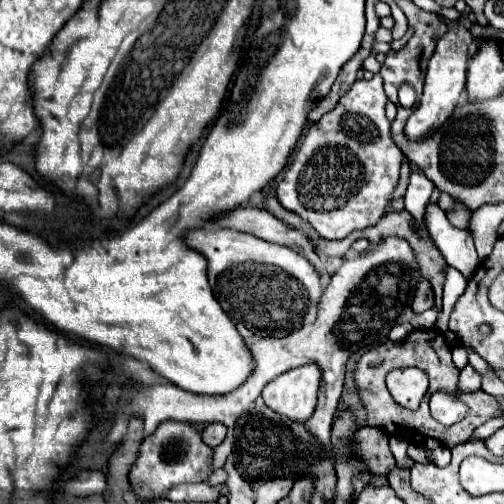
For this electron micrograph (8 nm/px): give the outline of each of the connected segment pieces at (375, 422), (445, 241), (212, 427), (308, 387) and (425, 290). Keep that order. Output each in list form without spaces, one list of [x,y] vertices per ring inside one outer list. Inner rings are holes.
[[[430,328],[430,330],[412,330],[412,334],[400,340],[400,342],[387,340],[383,344],[370,348],[356,364],[354,382],[356,382],[356,392],[358,392],[362,404],[364,404],[366,412],[368,412],[368,416],[366,416],[368,426],[380,428],[380,430],[384,430],[388,434],[394,434],[394,430],[402,430],[404,434],[406,434],[406,430],[416,430],[424,438],[434,438],[442,446],[454,448],[456,444],[462,444],[464,440],[468,440],[472,436],[472,432],[480,424],[488,422],[498,412],[498,400],[494,396],[482,392],[482,390],[472,392],[472,394],[458,393],[459,399],[468,406],[468,416],[462,422],[458,422],[458,424],[454,424],[450,428],[436,422],[429,412],[430,395],[434,392],[458,392],[458,374],[460,374],[460,370],[452,362],[452,354],[450,354],[450,348],[446,344],[444,334],[440,330]],[[406,367],[417,367],[428,374],[428,394],[426,394],[416,411],[400,408],[400,404],[396,404],[392,400],[392,396],[390,396],[390,392],[386,388],[386,374],[397,368]]]
[[[428,202],[424,218],[430,238],[434,240],[436,248],[442,252],[446,264],[460,270],[466,278],[470,278],[480,266],[480,258],[476,254],[472,234],[468,230],[454,228],[448,222],[444,210],[434,202]]]
[[[210,422],[210,424],[206,424],[204,428],[202,428],[202,440],[208,444],[208,446],[218,446],[224,438],[226,438],[226,432],[228,432],[228,428],[224,426],[224,424],[220,424],[220,422]]]
[[[308,364],[288,370],[268,382],[262,390],[262,398],[272,412],[292,422],[306,422],[316,408],[318,384],[320,370],[316,364]]]
[[[420,280],[412,308],[414,308],[414,312],[426,312],[426,310],[434,308],[434,290],[428,280]]]

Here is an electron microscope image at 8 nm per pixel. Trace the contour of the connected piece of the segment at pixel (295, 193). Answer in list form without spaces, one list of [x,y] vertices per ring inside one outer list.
[[[374,74],[370,80],[356,80],[352,88],[338,100],[336,108],[308,128],[278,182],[276,196],[280,204],[308,220],[326,240],[340,240],[354,230],[374,226],[384,216],[386,206],[392,202],[404,154],[390,138],[390,122],[384,116],[386,102],[388,98],[384,94],[380,74]]]

